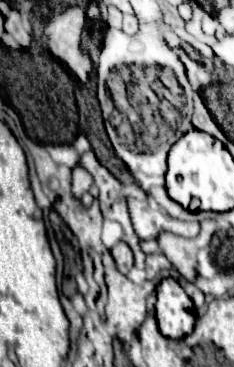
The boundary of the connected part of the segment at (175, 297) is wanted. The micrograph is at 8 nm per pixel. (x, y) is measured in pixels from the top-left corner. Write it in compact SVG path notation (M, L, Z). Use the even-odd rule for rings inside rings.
M172 277L162 279L156 293L156 319L160 333L170 339L180 339L192 333L196 325L194 303L178 285L178 281Z

